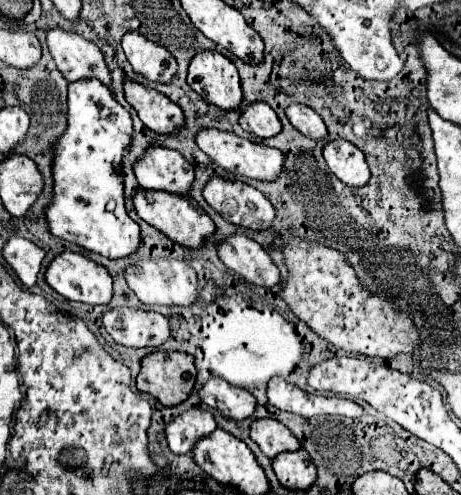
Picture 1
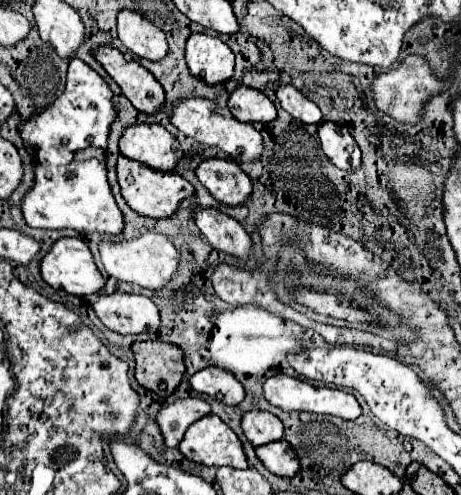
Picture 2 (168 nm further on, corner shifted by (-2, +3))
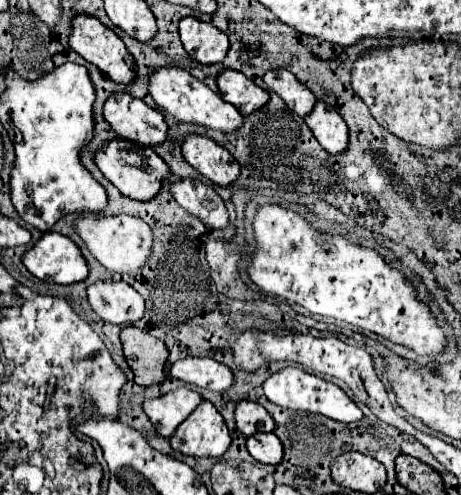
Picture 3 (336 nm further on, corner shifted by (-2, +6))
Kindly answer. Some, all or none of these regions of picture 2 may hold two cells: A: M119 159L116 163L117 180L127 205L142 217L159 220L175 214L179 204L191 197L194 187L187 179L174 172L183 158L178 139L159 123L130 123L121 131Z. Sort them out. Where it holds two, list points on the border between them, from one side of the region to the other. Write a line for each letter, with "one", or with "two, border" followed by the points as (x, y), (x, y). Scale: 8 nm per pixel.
A: two, border (121, 154), (135, 160), (144, 161), (154, 168), (173, 172)

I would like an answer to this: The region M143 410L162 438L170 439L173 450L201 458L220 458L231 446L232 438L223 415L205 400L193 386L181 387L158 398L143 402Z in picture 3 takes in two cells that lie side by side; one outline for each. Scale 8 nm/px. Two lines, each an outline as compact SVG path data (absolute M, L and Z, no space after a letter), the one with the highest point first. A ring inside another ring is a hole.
M181 387L143 402L143 410L162 438L170 439L177 427L201 404L197 388Z
M205 399L181 422L170 438L173 450L197 458L220 458L231 443L223 415Z

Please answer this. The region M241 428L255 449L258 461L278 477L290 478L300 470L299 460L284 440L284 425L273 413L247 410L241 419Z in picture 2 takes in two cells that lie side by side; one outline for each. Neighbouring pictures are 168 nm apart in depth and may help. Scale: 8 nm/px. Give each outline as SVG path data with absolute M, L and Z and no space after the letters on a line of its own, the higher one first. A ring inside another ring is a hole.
M247 410L241 419L241 428L254 447L284 439L284 425L276 415L266 410Z
M286 440L273 441L254 447L258 461L278 477L290 478L300 470L299 460Z

